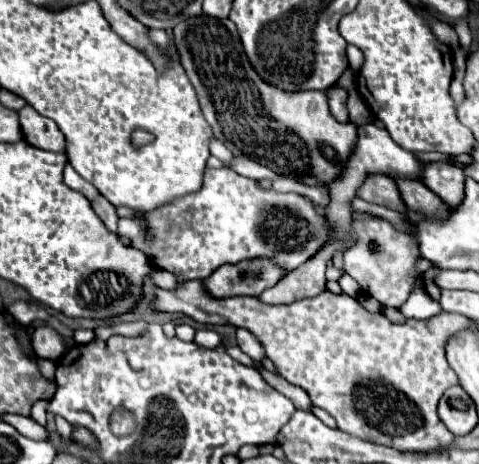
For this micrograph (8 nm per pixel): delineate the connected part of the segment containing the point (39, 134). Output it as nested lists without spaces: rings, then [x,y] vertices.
[[[23,106],[17,114],[19,114],[23,138],[31,146],[47,148],[51,152],[63,152],[65,150],[65,138],[53,120],[41,116],[31,106]]]

